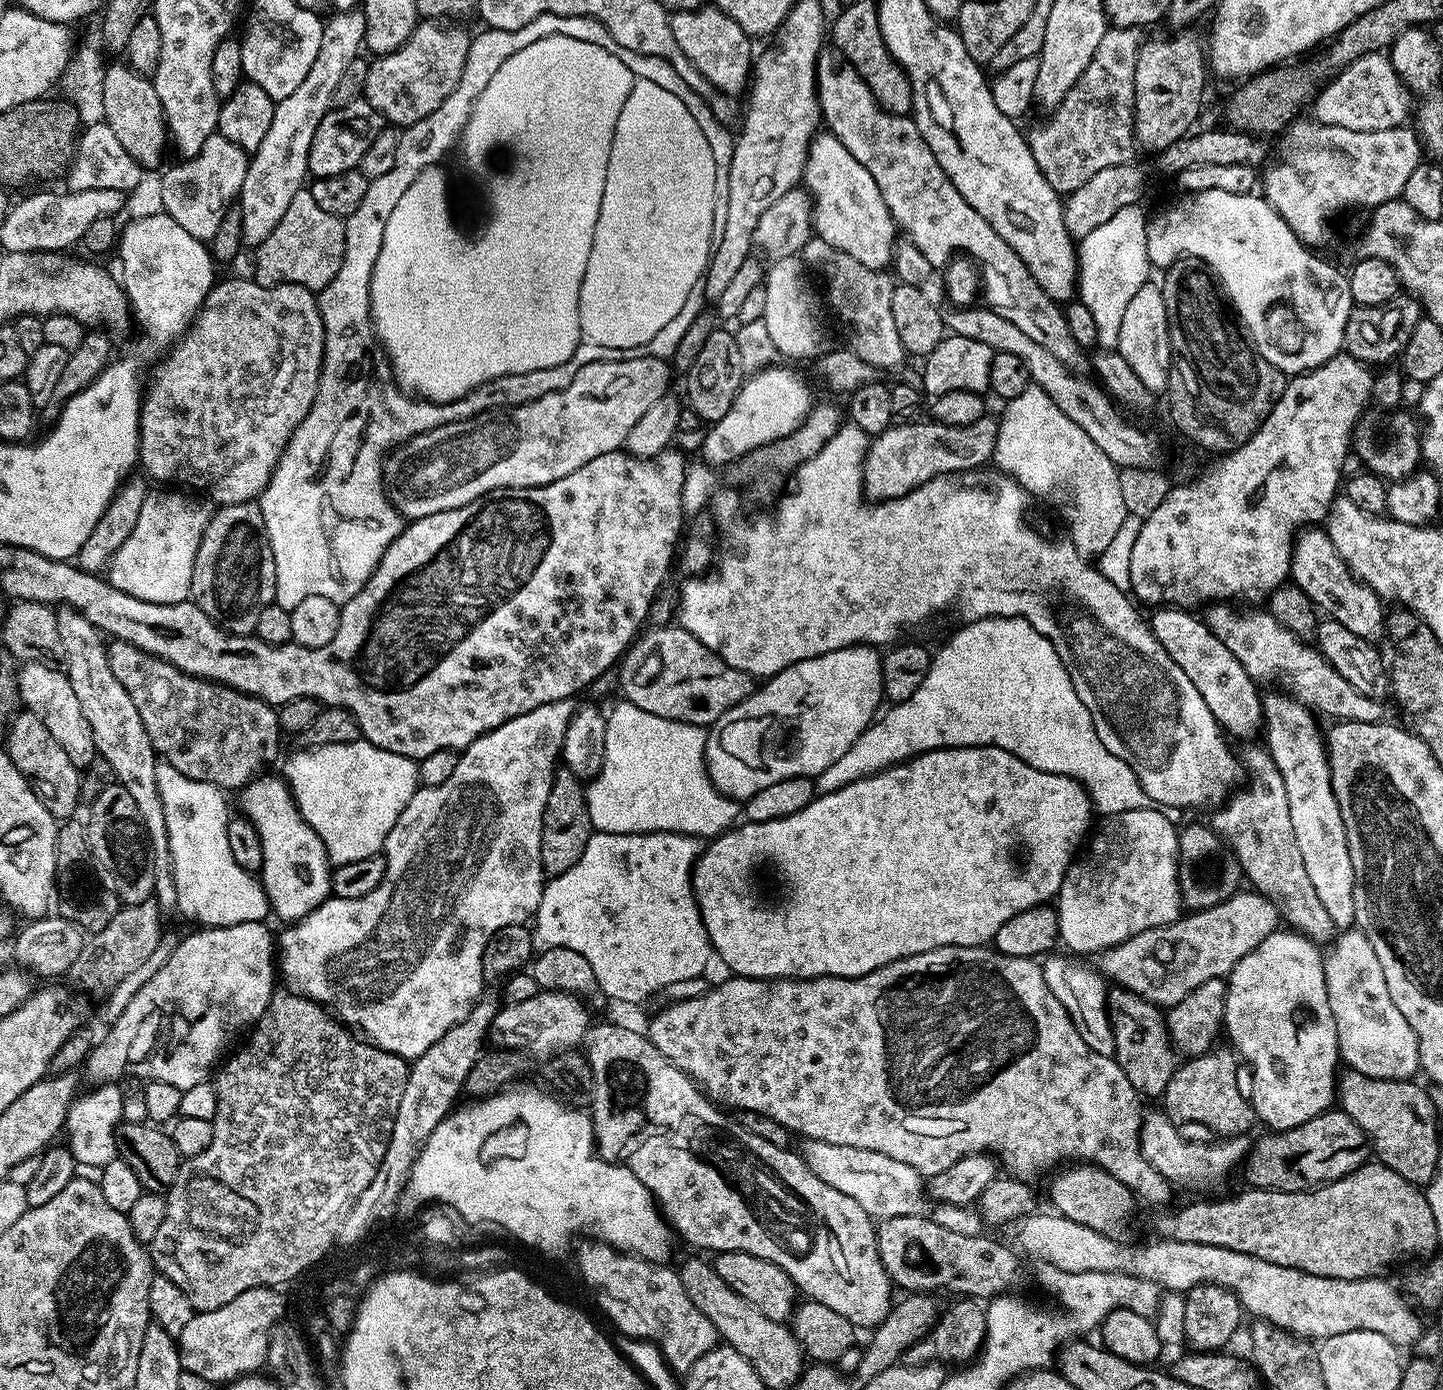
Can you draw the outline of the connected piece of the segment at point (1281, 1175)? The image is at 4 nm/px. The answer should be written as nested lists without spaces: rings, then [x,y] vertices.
[[[1329,1110],[1310,1118],[1302,1126],[1294,1126],[1290,1130],[1265,1133],[1257,1143],[1251,1145],[1242,1164],[1244,1178],[1249,1187],[1267,1188],[1269,1191],[1306,1192],[1309,1188],[1318,1188],[1331,1180],[1342,1178],[1354,1170],[1358,1170],[1369,1159],[1370,1141],[1366,1133],[1342,1111]]]

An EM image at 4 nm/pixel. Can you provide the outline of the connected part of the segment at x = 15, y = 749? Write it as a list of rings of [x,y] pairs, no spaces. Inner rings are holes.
[[[17,711],[7,726],[6,742],[8,757],[14,766],[18,766],[22,778],[26,778],[42,806],[46,806],[46,810],[50,810],[57,821],[69,819],[75,813],[72,811],[80,804],[80,796],[82,797],[82,772],[74,766],[74,762],[70,762],[66,750],[58,746],[54,734],[46,730],[46,722],[42,722],[42,718],[33,712]]]

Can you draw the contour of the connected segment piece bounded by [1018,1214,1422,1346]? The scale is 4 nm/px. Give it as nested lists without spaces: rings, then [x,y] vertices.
[[[1040,1215],[1025,1216],[1019,1221],[1020,1244],[1030,1255],[1048,1260],[1047,1263],[1051,1267],[1060,1268],[1063,1272],[1129,1272],[1132,1276],[1153,1280],[1161,1289],[1172,1294],[1183,1294],[1199,1284],[1217,1284],[1229,1288],[1239,1298],[1240,1307],[1245,1313],[1253,1312],[1253,1317],[1269,1320],[1279,1328],[1287,1328],[1298,1336],[1311,1338],[1316,1342],[1334,1334],[1346,1334],[1350,1330],[1374,1330],[1374,1334],[1382,1334],[1390,1338],[1392,1344],[1412,1346],[1422,1333],[1420,1316],[1408,1305],[1409,1297],[1407,1295],[1404,1297],[1390,1281],[1384,1280],[1385,1278],[1367,1280],[1322,1278],[1314,1274],[1306,1274],[1297,1268],[1274,1266],[1274,1262],[1262,1262],[1262,1258],[1254,1258],[1238,1250],[1228,1250],[1222,1246],[1208,1246],[1198,1242],[1174,1242],[1156,1238],[1153,1239],[1153,1244],[1131,1248],[1131,1243],[1111,1240],[1108,1236],[1098,1234],[1098,1230],[1090,1230],[1090,1226],[1082,1226],[1065,1216]]]

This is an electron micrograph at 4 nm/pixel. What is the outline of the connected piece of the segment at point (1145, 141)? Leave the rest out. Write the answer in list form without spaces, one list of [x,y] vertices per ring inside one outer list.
[[[1196,30],[1173,31],[1170,36],[1145,39],[1140,45],[1138,62],[1134,66],[1134,130],[1136,143],[1143,151],[1145,148],[1151,154],[1158,154],[1166,150],[1166,146],[1174,146],[1174,142],[1189,135],[1197,127],[1196,119],[1199,118],[1200,107],[1204,104],[1204,83],[1210,77],[1210,72],[1206,67],[1205,41],[1194,31]]]

